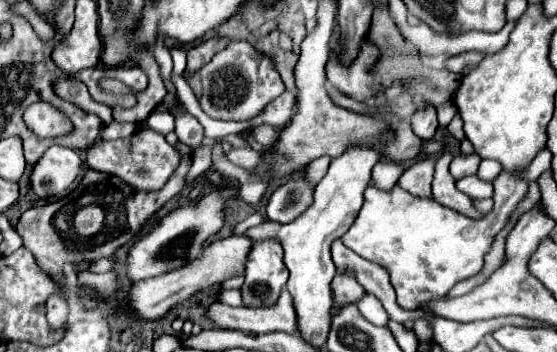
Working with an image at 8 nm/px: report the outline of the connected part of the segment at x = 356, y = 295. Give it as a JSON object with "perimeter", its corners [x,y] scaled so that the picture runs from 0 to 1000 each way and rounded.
{"perimeter":[[[605,778],[601,784],[601,795],[598,795],[598,830],[601,830],[598,892],[605,892],[605,881],[616,864],[641,858],[655,835],[655,824],[648,818],[648,807],[641,807],[641,795],[634,795],[634,784],[627,784],[627,778]]]}

